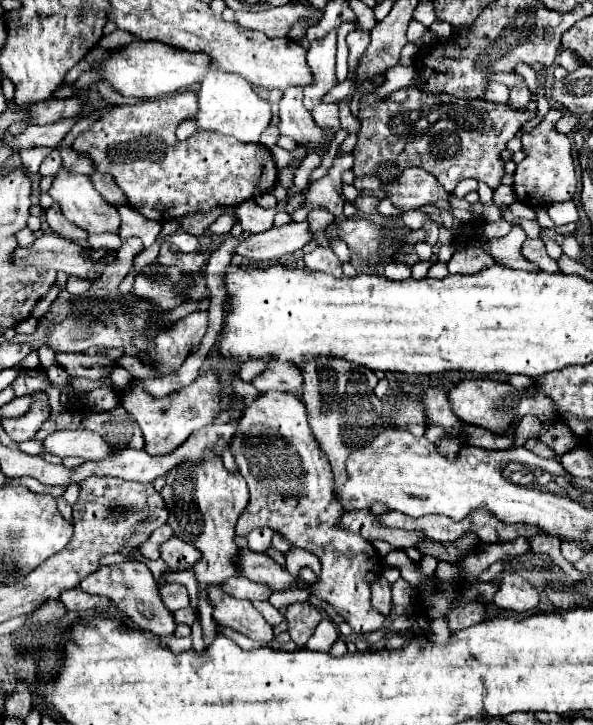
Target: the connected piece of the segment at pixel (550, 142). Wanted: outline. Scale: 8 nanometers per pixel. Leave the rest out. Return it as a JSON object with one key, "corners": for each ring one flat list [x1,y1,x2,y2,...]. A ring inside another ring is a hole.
{"corners":[[550,109,546,117,532,131,522,135,522,147,526,157,516,165,514,193,518,201,526,205,550,205,550,203,570,201,576,193,576,173,572,165,572,155,570,155,572,143,568,135,562,135,554,129,554,123,560,117,562,117,560,109]]}

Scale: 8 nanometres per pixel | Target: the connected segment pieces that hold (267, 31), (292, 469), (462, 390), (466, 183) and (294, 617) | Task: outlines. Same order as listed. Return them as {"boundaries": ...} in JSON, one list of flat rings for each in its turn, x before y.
{"boundaries":[[[284,5,284,7,276,7,270,11,260,11,260,13,246,13,246,11,238,11,236,13,236,23,246,27,246,29,254,29,254,31,262,31,266,37,288,37,288,31,292,27,294,21,298,21,302,15,306,15,304,7,298,5]],[[260,393,246,405,236,423,238,431,230,451,250,489,250,501,236,523,236,535,248,535,254,527,266,525,284,535,294,547,314,553,322,563,322,571,320,579,310,585,310,593,330,603,354,633,382,629,384,617,370,605,370,583,382,573,380,557,370,541,336,527,344,509,332,493,330,463,310,433,304,403,292,393]],[[464,379,452,385,448,399,454,415,458,415,462,423,474,423,494,433,502,433,516,417,514,411,500,411,496,407,496,401,506,393,514,393,514,387,508,383,492,379]],[[462,179,462,181,456,185,454,195,456,195,456,197,464,197,468,191,476,191,476,187,478,187,478,181,476,181,476,179]],[[292,603,292,605,288,605,284,617,286,617,286,623,288,623,288,633,300,649,306,645,306,641,310,639,310,635,314,633,316,625,322,619,318,609,312,607,310,603]]]}

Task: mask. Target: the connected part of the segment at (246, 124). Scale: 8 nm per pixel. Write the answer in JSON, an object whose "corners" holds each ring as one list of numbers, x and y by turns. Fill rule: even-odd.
{"corners":[[222,69,210,71,200,85,198,91,198,115,192,121,182,121,176,129,176,137,180,141,188,139,198,127,212,129,222,135,232,135,242,143,258,143,264,129,270,125,270,105,262,97,256,95,252,85,238,73,226,73]]}

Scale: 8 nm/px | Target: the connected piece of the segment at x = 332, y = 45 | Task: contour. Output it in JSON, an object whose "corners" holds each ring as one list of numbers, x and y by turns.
{"corners":[[330,31,326,37,314,41,306,55,312,73,314,73,314,85,304,89,304,105,312,111,320,97,336,83,334,75,334,59,336,59,336,31]]}

